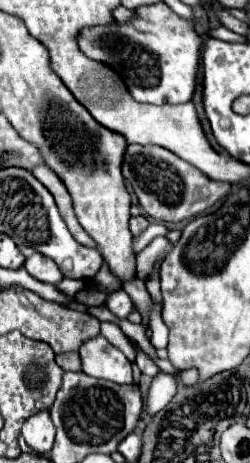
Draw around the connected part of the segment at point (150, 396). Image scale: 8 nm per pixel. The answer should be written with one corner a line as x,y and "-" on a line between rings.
159,371
153,381
151,381
151,387
147,391
147,397
145,397
145,413
149,417
155,417
171,399
173,395
177,393
177,381
175,381
175,375
173,373
163,373

